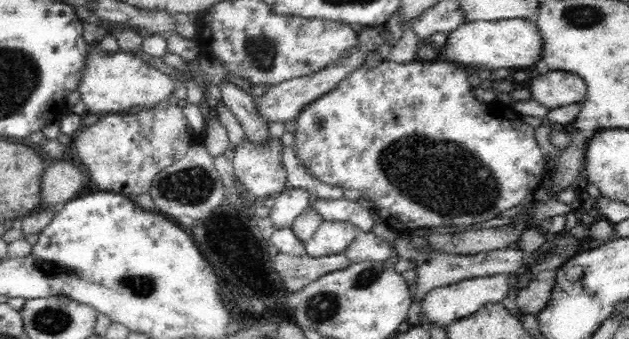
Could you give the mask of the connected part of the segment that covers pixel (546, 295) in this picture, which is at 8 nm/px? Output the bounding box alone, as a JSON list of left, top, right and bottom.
[517,274,555,314]

